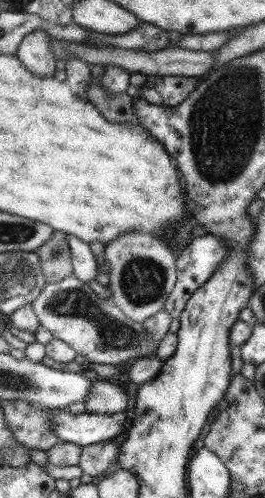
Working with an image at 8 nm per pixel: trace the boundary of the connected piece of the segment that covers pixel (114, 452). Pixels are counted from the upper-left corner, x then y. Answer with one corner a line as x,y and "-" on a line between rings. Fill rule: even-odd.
110,441
91,443
80,447
80,457
76,465
91,477
100,476
109,468
109,464
117,461
118,454
118,448

